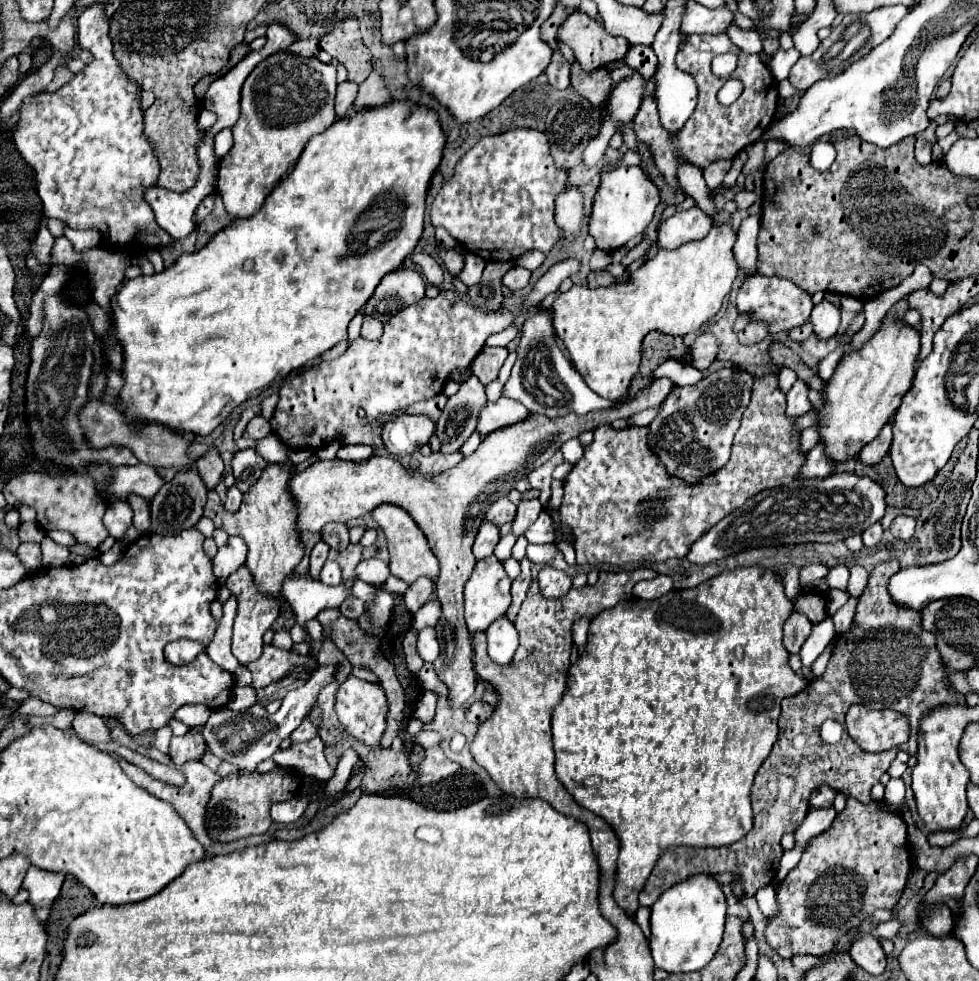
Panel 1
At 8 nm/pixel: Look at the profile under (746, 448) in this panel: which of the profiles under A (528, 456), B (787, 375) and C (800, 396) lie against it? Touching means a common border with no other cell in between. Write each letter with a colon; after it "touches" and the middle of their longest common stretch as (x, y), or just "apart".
A: touches (601, 425)
B: touches (777, 384)
C: touches (784, 409)

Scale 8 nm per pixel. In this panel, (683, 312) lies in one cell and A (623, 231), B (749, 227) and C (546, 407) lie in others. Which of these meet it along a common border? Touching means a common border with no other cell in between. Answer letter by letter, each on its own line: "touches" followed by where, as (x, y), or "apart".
A: apart
B: touches (732, 251)
C: touches (585, 381)

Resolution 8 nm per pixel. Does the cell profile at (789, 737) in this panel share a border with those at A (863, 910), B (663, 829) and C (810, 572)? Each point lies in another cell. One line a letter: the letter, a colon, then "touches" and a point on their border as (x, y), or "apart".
A: touches (859, 800)
B: touches (750, 799)
C: apart

